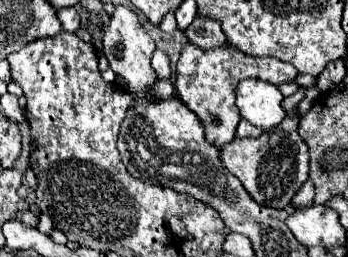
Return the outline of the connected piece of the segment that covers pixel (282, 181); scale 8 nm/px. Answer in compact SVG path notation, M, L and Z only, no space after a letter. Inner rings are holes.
M299 90L293 96L283 100L283 108L287 116L273 130L263 132L259 138L245 138L245 140L235 138L229 146L225 146L225 150L221 150L221 158L227 170L233 172L233 176L243 184L243 188L251 194L251 198L261 206L285 208L295 196L295 192L301 188L301 184L307 180L309 154L307 154L305 142L297 132L299 128L297 108L303 98L305 98L305 92ZM259 162L261 162L261 184L259 184Z

